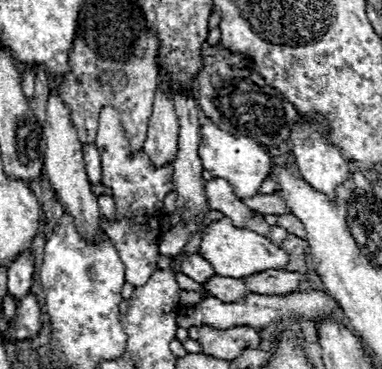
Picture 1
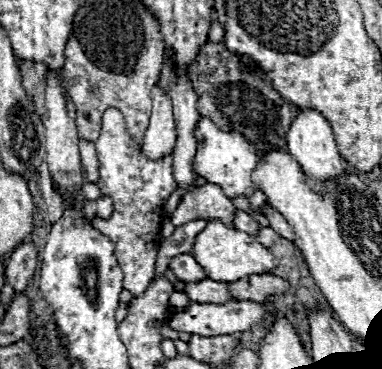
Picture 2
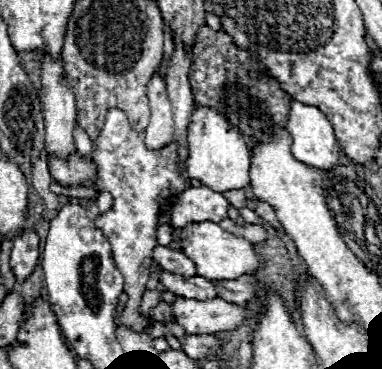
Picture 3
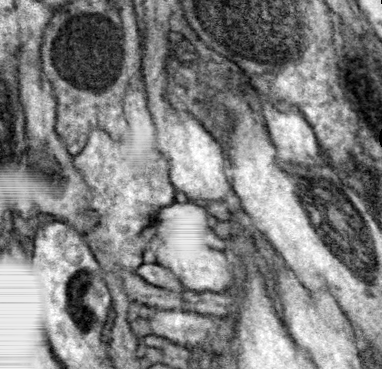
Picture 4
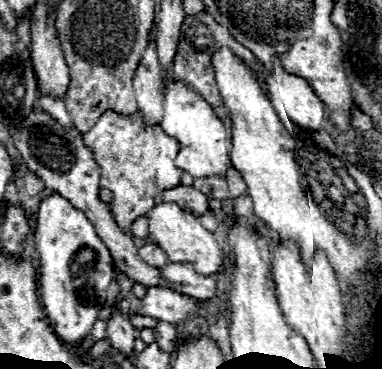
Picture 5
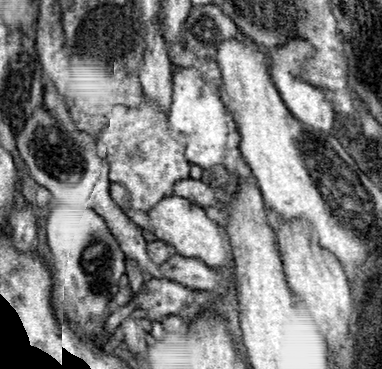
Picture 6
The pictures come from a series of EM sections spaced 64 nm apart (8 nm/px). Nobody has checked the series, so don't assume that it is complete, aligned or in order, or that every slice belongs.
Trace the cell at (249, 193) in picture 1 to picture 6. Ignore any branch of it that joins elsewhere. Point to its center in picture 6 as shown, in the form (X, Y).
(198, 120)

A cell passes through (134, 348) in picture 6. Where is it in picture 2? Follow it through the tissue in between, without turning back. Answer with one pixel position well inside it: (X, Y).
(138, 187)

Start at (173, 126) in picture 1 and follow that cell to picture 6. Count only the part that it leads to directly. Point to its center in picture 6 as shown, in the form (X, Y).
(156, 71)

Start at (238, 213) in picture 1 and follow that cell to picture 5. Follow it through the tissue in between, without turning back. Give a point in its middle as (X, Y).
(192, 200)

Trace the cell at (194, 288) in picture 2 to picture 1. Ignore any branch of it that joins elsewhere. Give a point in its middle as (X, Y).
(233, 291)

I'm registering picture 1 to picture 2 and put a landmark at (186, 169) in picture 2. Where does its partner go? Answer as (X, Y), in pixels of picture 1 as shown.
(186, 163)

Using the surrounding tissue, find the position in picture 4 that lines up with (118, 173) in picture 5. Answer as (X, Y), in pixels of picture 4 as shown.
(111, 194)

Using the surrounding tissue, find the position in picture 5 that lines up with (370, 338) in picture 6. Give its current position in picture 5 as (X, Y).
(354, 329)

